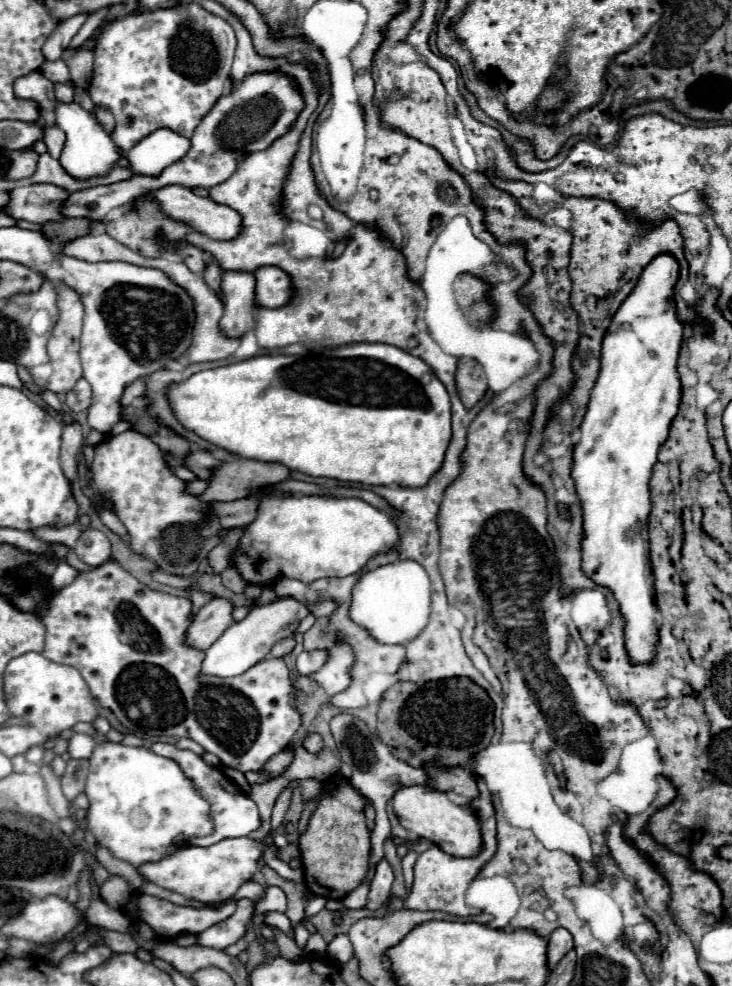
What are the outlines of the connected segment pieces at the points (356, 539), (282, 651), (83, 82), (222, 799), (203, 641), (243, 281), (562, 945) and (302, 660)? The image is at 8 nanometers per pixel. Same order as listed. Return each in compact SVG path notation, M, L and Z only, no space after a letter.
M270 493L262 499L260 511L254 523L248 525L236 555L232 555L234 567L248 583L272 587L282 575L310 583L320 577L348 577L374 559L376 555L390 553L400 545L400 531L390 515L372 507L362 499L332 499L332 497L292 497L282 493Z
M284 639L284 641L276 643L276 647L272 647L272 657L284 657L284 655L292 653L294 647L296 647L294 639Z
M78 47L78 49L66 49L62 55L62 61L70 69L72 81L86 89L92 77L92 63L94 63L94 51L88 47Z
M154 743L152 745L152 751L156 751L158 755L176 759L180 763L184 775L188 775L188 779L192 779L192 783L196 783L196 787L200 789L200 793L204 795L204 799L208 799L208 803L212 805L210 811L212 811L212 821L214 821L214 833L212 835L206 835L206 837L198 837L198 839L180 839L180 845L208 847L208 845L214 845L214 843L218 843L222 839L228 839L228 837L246 837L252 831L260 829L262 819L260 819L260 813L258 813L258 805L246 793L240 793L240 789L236 789L226 779L226 775L220 769L208 767L202 761L200 755L196 755L192 751L180 751L174 745L170 745L170 743Z
M222 597L212 599L208 605L204 605L198 611L192 627L188 629L188 635L186 635L188 643L196 649L206 651L234 623L232 611L234 611L232 601Z
M244 271L222 273L222 299L224 317L220 327L230 337L242 337L254 327L256 309L256 277Z
M558 927L550 937L548 937L548 963L554 969L558 961L574 947L572 933L564 927Z
M316 649L316 651L304 651L298 661L296 661L296 667L302 675L308 675L308 673L314 673L318 671L328 659L328 651L326 649Z

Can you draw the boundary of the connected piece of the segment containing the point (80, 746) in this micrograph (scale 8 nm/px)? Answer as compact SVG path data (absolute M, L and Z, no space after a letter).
M74 733L70 739L68 753L72 759L88 759L88 755L92 755L92 739L88 739L88 735Z

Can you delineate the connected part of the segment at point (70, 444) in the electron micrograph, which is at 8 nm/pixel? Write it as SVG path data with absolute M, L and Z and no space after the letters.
M80 423L64 425L60 463L62 463L62 469L64 469L64 473L66 473L66 477L68 477L70 481L76 479L76 457L78 457L78 453L80 453L82 441L84 441L84 437L82 437Z

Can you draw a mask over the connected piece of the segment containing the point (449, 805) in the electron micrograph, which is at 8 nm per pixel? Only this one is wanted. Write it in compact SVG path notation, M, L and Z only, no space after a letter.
M402 787L392 797L394 811L404 829L436 843L444 853L452 857L476 857L482 851L482 829L476 815L466 813L460 805L448 799L442 791L428 791L424 787Z

